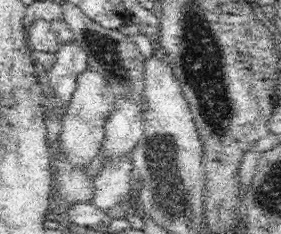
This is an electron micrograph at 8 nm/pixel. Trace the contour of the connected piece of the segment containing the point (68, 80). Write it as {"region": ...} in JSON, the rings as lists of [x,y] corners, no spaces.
{"region":[[[73,36],[72,39],[62,43],[62,47],[55,55],[57,60],[54,68],[49,69],[49,83],[69,102],[75,90],[77,74],[89,66],[87,50]]]}

